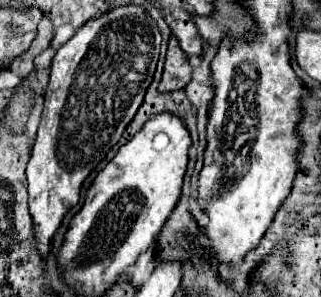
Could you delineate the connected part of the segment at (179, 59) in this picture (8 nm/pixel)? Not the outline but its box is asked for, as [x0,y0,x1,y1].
[159,37,191,91]

